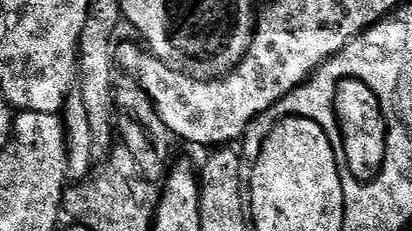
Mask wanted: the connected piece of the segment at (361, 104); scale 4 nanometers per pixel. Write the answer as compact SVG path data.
M340 78L333 97L334 124L330 141L339 152L344 170L358 181L371 181L383 165L387 149L387 127L376 93L359 79Z

